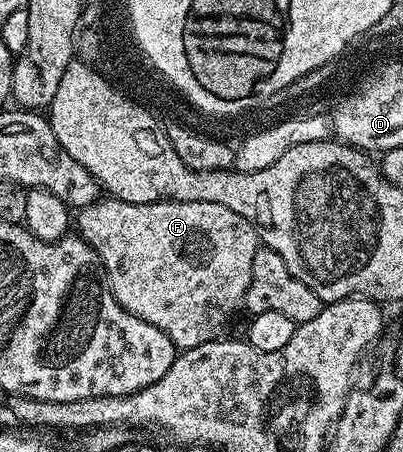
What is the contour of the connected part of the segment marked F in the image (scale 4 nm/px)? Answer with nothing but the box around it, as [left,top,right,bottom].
[75,197,259,349]

